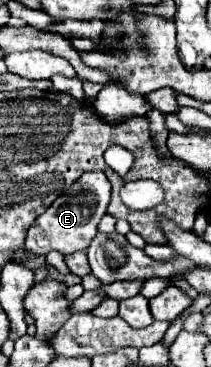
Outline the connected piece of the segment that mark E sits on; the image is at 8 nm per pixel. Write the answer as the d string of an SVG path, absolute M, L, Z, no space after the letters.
M85 172L67 194L61 194L47 210L45 214L37 216L33 226L27 232L25 250L45 256L51 250L59 250L61 254L73 254L77 250L85 250L93 236L97 234L97 224L105 214L105 208L109 204L111 184L105 176L105 172Z

